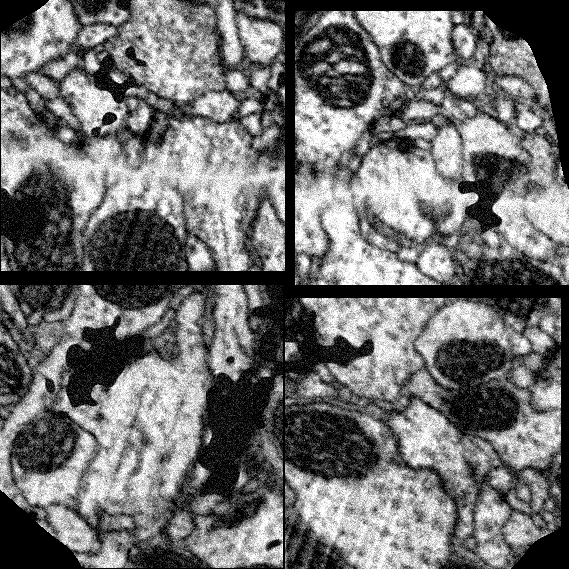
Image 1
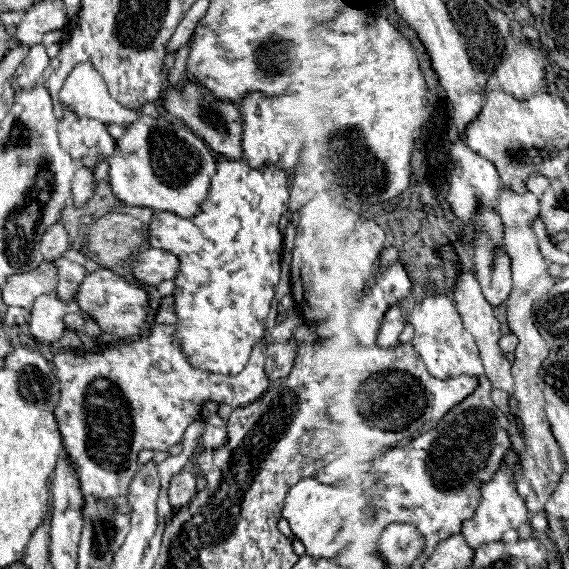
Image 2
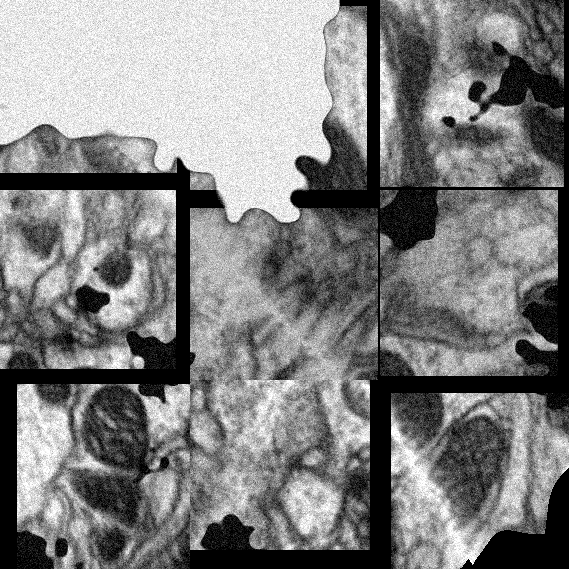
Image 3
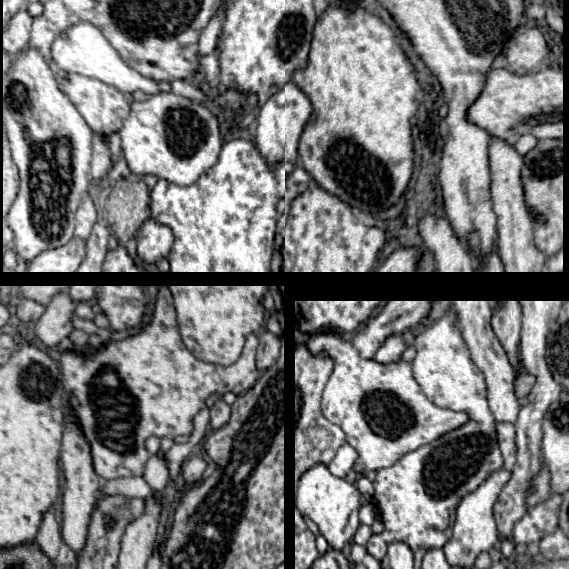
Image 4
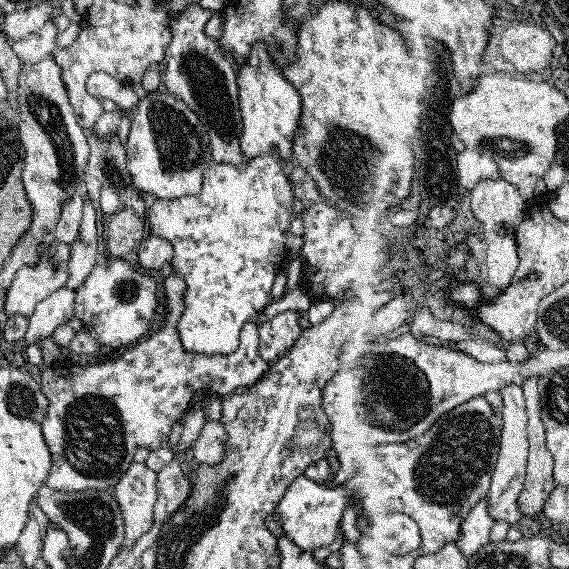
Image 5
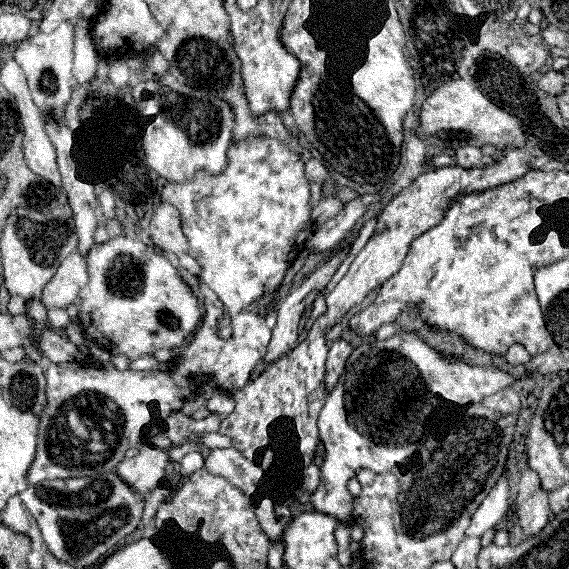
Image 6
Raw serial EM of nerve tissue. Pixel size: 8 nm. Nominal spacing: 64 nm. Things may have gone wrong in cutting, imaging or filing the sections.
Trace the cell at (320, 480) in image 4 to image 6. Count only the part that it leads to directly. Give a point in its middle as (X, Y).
(311, 543)

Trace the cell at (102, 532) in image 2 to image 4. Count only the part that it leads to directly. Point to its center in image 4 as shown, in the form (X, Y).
(100, 556)

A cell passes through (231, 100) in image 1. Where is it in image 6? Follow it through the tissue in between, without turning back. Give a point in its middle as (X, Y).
(226, 462)

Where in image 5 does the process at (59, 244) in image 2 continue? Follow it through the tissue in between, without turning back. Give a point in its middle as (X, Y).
(69, 227)

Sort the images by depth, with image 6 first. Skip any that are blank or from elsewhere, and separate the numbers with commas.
6, 1, 3, 5, 2, 4

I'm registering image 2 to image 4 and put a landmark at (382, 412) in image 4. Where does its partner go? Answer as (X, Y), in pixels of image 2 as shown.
(387, 400)

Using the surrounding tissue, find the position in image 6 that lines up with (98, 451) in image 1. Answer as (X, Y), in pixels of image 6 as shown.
(540, 271)

